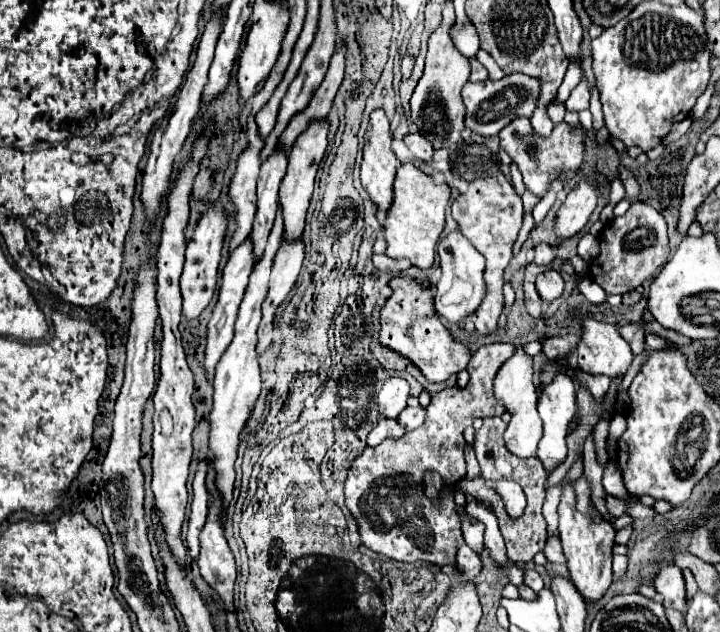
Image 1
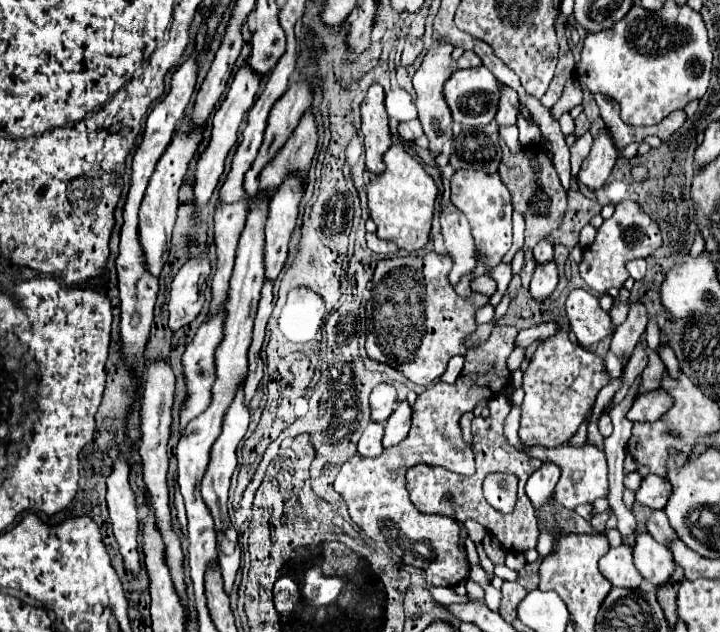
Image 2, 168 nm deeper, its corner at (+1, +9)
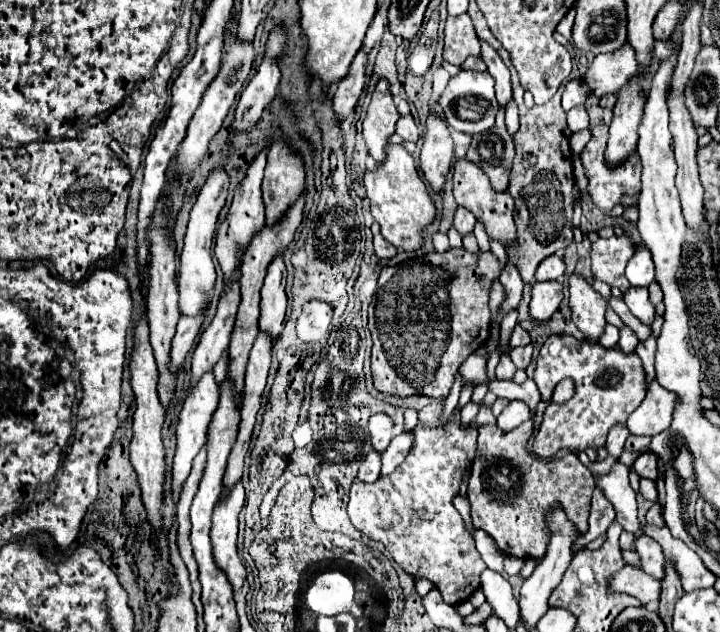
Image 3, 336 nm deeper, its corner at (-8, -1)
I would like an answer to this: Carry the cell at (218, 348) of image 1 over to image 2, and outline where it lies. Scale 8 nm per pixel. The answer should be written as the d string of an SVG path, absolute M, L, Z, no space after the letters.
M221 308L213 318L207 318L183 354L183 376L185 376L187 396L185 396L185 402L181 404L181 412L179 412L179 432L181 434L183 434L185 426L195 416L205 412L205 408L209 406L211 388L213 388L213 380L215 380L215 348L223 336L223 316L225 316L225 308Z

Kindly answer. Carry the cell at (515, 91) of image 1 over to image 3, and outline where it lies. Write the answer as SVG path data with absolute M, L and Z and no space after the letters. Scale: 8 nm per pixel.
M462 70L460 74L452 76L444 94L438 100L446 122L450 128L458 130L458 132L466 132L466 134L480 134L488 128L492 128L492 118L496 118L498 114L498 102L492 90L492 76L488 72L468 72Z

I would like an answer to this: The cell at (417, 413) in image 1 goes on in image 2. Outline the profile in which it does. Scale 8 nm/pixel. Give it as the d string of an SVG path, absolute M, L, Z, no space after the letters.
M401 402L395 412L385 422L385 434L383 434L383 448L391 448L405 440L411 426L411 406L407 402Z

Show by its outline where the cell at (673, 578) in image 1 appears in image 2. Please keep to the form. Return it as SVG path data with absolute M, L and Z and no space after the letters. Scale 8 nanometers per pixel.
M647 532L635 536L633 560L641 576L649 580L653 586L665 584L675 568L673 556L667 550L667 546L657 544L657 540L653 540L653 536L649 536Z

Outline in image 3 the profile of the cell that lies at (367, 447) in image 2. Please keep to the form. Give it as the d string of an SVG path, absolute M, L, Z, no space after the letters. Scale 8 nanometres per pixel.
M370 450L360 466L360 472L358 472L358 480L362 482L374 482L378 476L380 476L380 468L382 468L382 462L380 462L380 454L376 450Z

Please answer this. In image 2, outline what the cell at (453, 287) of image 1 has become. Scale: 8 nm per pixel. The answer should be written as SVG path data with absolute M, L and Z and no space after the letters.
M451 204L441 210L441 234L445 238L445 252L455 260L449 280L451 284L457 284L459 276L473 272L477 260L475 260L475 242L471 236L469 222Z

